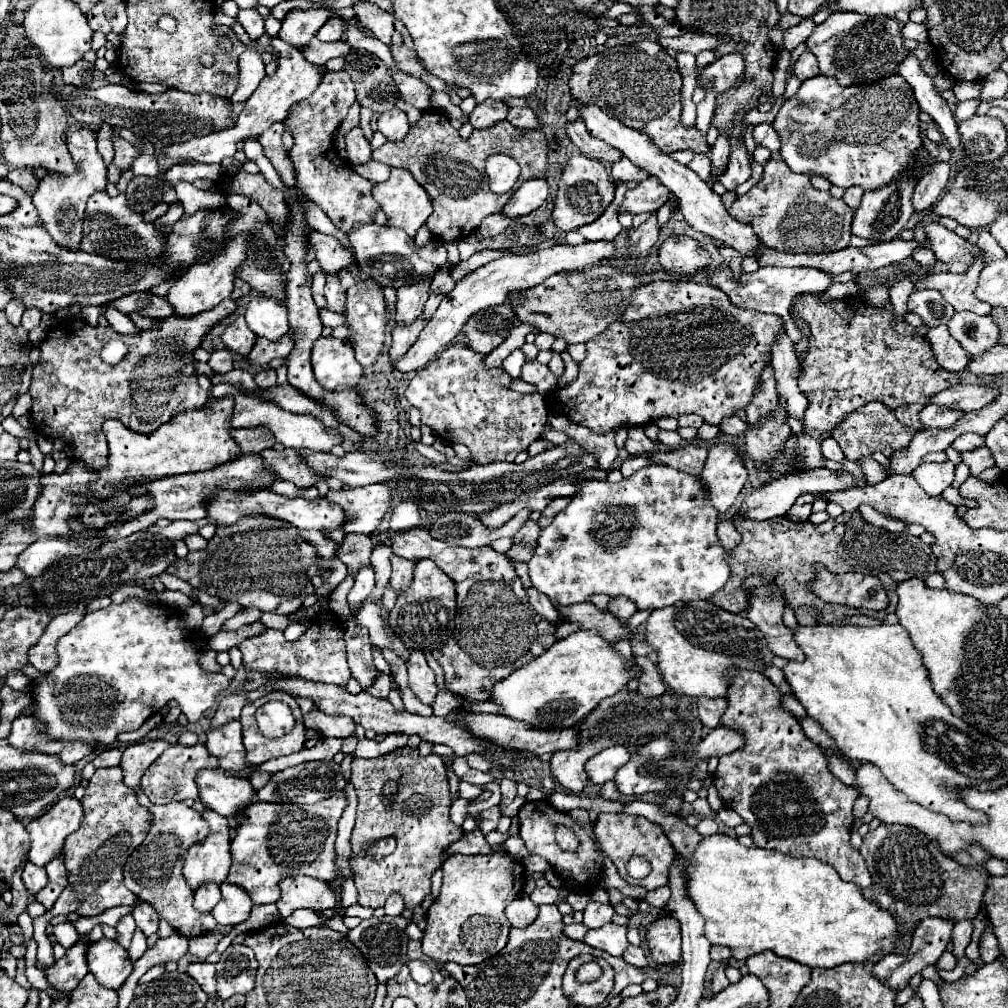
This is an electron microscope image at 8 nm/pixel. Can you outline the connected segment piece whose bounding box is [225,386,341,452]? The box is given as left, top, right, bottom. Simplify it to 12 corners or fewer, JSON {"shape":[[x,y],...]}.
{"shape":[[239,392],[233,428],[267,428],[285,448],[329,452],[335,430]]}

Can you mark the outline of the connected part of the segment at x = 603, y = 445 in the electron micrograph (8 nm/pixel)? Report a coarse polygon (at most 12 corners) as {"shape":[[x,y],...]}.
{"shape":[[549,414],[549,424],[565,432],[599,470],[611,470],[617,458],[613,432],[591,434],[567,418]]}

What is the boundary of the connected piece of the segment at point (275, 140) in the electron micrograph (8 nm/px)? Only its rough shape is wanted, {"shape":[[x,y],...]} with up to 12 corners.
{"shape":[[273,124],[257,136],[265,156],[283,182],[295,190],[295,174],[283,148],[283,126]]}

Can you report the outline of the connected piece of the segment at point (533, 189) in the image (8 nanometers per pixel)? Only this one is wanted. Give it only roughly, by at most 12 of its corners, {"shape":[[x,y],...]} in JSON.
{"shape":[[545,178],[523,182],[503,208],[523,216],[539,208],[549,194]]}

